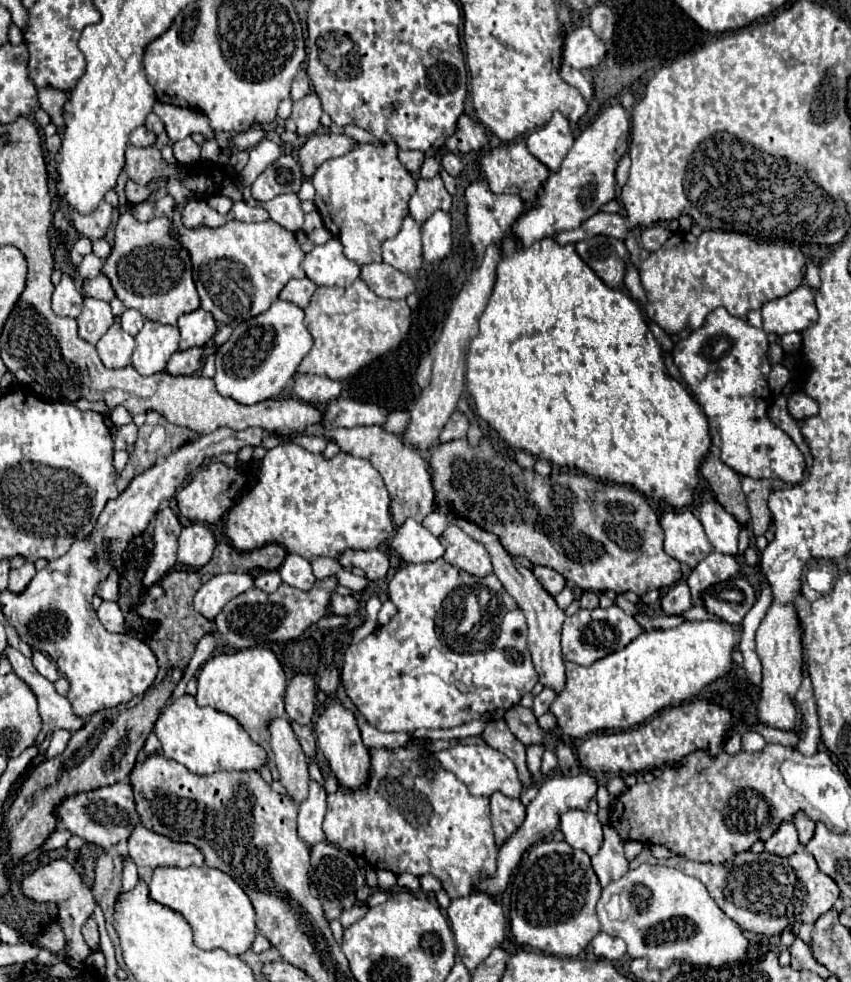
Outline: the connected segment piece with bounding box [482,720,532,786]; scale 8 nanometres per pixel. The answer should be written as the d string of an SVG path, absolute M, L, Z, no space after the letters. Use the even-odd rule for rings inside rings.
M490 720L482 736L492 748L504 752L514 762L522 784L530 786L532 776L530 776L530 772L526 768L526 746L508 730L506 722L504 720Z

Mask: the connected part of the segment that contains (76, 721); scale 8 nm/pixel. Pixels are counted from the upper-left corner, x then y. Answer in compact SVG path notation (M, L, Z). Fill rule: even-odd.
M6 646L6 650L2 652L2 656L10 662L14 674L24 680L28 684L28 688L34 692L36 700L38 700L38 712L42 719L42 729L36 738L34 744L40 746L44 741L48 730L78 730L80 726L84 726L84 718L76 718L76 714L72 714L72 706L68 706L68 700L60 694L56 694L54 684L50 680L46 680L32 664L30 658L26 658L20 650Z

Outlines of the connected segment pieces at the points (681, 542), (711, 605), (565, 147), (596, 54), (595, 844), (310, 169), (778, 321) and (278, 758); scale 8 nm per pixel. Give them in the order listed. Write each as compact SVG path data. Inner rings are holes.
M668 508L660 518L660 524L666 534L664 550L690 568L696 568L696 564L714 550L704 534L700 520L686 508Z
M730 578L728 582L718 582L704 590L702 600L710 614L738 626L746 612L754 606L756 596L746 578Z
M556 112L548 124L528 134L526 144L534 158L548 166L550 172L556 172L574 144L570 122L560 112Z
M582 26L564 38L562 62L576 70L598 66L604 54L606 46L596 38L596 34L592 34L588 26Z
M568 810L560 816L560 830L564 832L564 840L578 850L584 850L588 856L594 856L602 846L602 824L596 814L584 810Z
M326 132L326 134L308 136L306 144L300 148L300 154L298 154L304 176L312 176L324 160L344 156L350 150L354 150L356 146L358 146L358 142L346 134Z
M800 286L794 292L766 302L762 306L764 330L778 336L788 332L802 332L816 324L818 310L814 304L814 294L808 286Z
M280 716L268 724L270 746L274 752L274 764L280 772L280 782L288 790L290 798L300 804L308 796L308 760L300 748L300 742L290 726L290 720Z

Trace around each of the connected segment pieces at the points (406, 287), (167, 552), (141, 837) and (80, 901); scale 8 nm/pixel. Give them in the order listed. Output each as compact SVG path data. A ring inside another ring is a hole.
M380 262L380 264L366 264L362 266L362 274L360 278L364 278L364 282L380 296L380 298L392 298L392 300L400 300L400 298L408 298L410 294L416 292L416 286L414 286L414 280Z
M164 508L154 526L154 558L150 566L146 568L146 574L142 578L142 586L148 588L162 580L162 576L174 566L176 562L176 548L178 548L178 536L180 536L182 524L174 510Z
M136 824L130 838L126 840L128 854L142 868L158 868L158 866L202 866L204 858L200 850L188 844L168 842L168 838L160 838L160 834L152 834L152 830Z
M60 860L60 862L54 862L46 868L46 880L42 880L42 868L38 868L28 878L24 878L22 890L28 898L32 898L36 902L56 902L56 906L58 906L58 924L62 926L62 930L66 934L66 944L68 944L68 950L70 950L70 958L78 960L78 962L86 960L88 954L90 954L90 948L84 942L80 930L82 930L84 922L92 916L94 896L92 896L92 890L84 884L82 876L68 862Z

